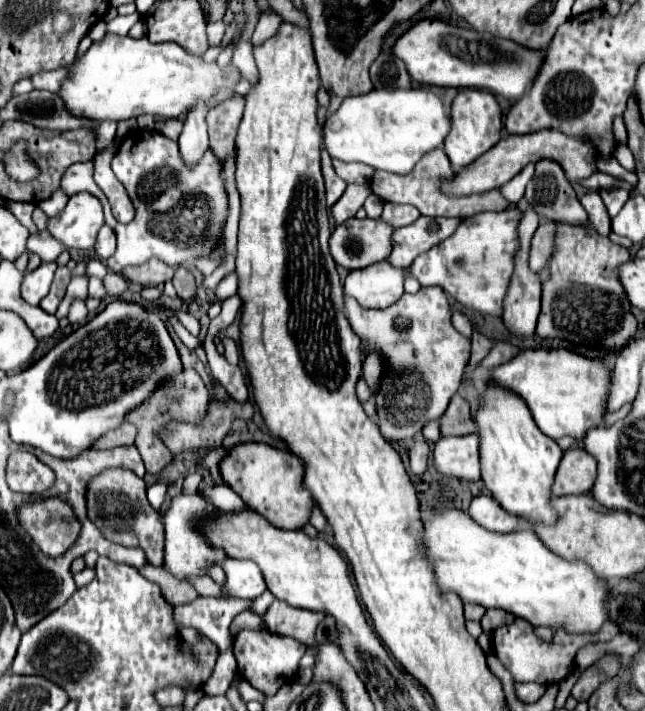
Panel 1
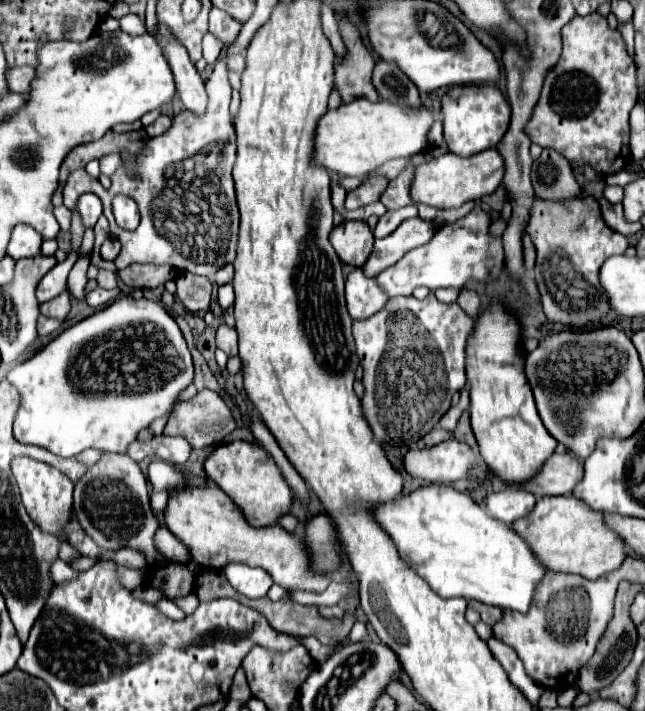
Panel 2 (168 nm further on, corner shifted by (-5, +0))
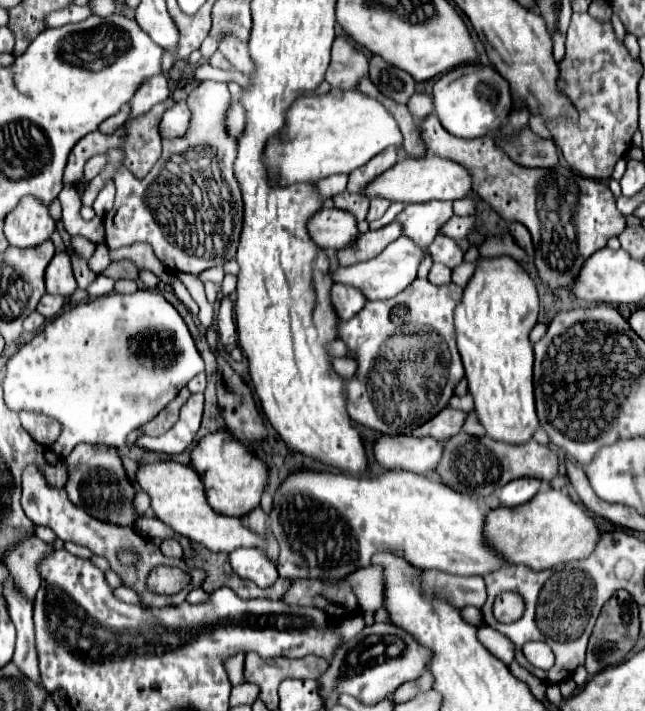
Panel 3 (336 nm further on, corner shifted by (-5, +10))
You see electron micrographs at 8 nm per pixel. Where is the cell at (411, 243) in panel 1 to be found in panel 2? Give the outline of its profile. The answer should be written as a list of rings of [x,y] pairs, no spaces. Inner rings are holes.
[[[421,218],[405,220],[393,234],[389,234],[387,238],[375,240],[373,254],[367,258],[367,264],[361,266],[363,274],[367,278],[377,276],[377,272],[395,264],[409,250],[427,244],[433,238],[433,234],[435,234],[435,228],[431,222]]]

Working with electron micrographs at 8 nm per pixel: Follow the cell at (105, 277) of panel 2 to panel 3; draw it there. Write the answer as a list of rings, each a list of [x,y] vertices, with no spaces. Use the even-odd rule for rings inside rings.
[[[97,244],[97,250],[95,254],[91,256],[89,260],[89,268],[95,272],[95,274],[101,274],[107,266],[109,266],[109,248],[105,244]]]

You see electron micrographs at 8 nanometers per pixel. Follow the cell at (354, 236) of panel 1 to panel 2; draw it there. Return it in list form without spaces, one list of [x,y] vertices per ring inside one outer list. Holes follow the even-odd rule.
[[[345,220],[331,230],[331,246],[337,256],[351,266],[361,266],[369,258],[373,250],[373,232],[367,222],[361,220]]]

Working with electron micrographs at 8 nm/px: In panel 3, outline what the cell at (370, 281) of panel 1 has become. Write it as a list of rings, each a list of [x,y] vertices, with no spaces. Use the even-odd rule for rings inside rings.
[[[335,284],[331,288],[331,300],[335,302],[335,310],[339,310],[341,320],[349,320],[355,316],[367,302],[361,290],[355,290],[355,286],[349,284]]]

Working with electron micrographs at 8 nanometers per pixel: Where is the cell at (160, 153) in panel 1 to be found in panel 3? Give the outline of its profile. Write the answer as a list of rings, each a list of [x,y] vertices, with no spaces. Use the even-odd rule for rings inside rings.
[[[199,82],[187,98],[191,110],[189,132],[175,140],[163,140],[163,154],[145,178],[139,180],[129,170],[115,174],[115,206],[104,217],[105,244],[109,248],[147,242],[167,270],[187,274],[201,274],[235,258],[243,224],[243,200],[233,176],[237,142],[227,132],[231,102],[227,84]]]

